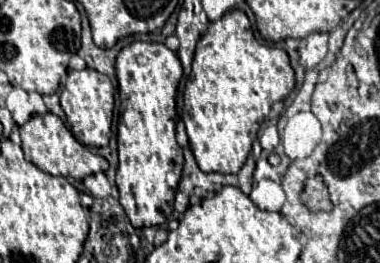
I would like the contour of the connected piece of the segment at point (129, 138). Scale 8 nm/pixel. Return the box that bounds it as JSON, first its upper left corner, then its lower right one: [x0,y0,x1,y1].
[115,41,183,227]

